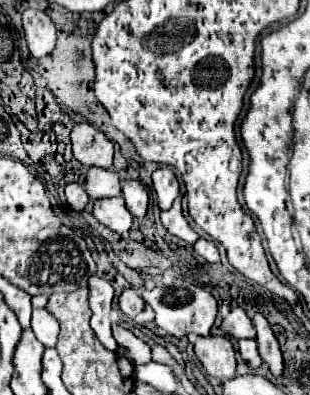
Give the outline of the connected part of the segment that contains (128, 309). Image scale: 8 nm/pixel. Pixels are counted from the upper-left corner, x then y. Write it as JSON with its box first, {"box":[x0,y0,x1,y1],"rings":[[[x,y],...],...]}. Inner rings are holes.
{"box":[118,289,144,319],"rings":[[[124,289],[120,299],[118,299],[118,307],[122,309],[124,315],[128,315],[130,319],[134,319],[140,311],[144,311],[144,299],[138,297],[138,293],[134,289]]]}

